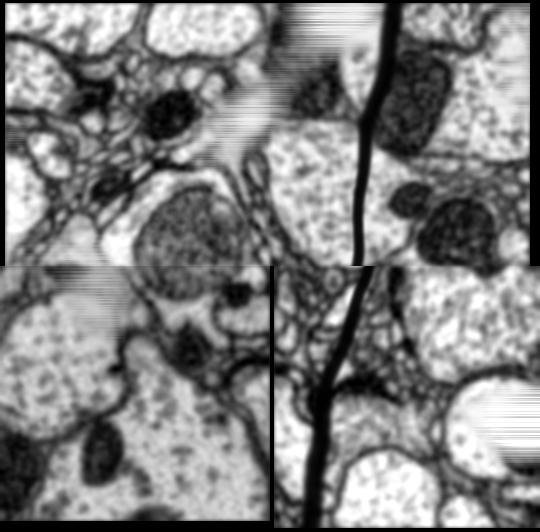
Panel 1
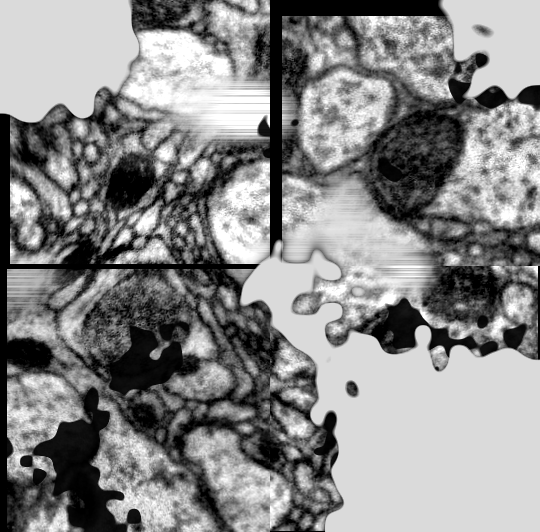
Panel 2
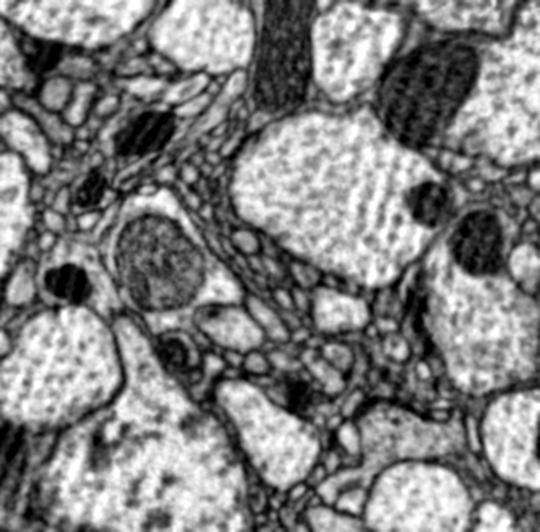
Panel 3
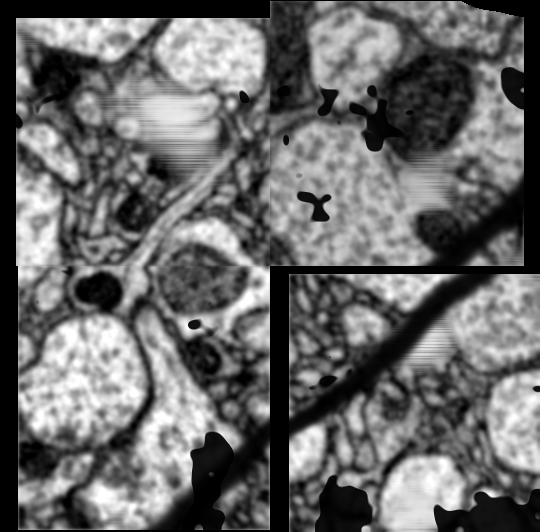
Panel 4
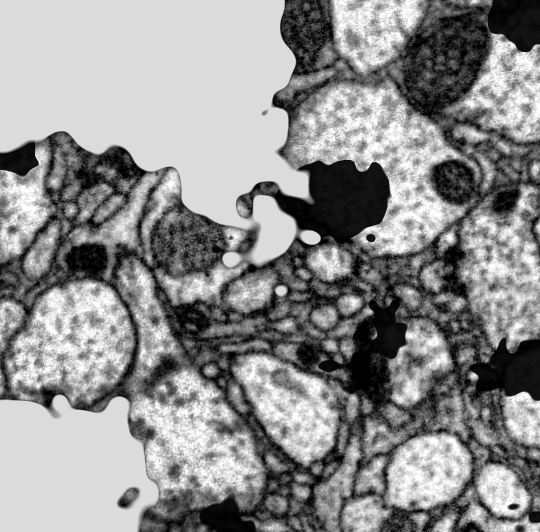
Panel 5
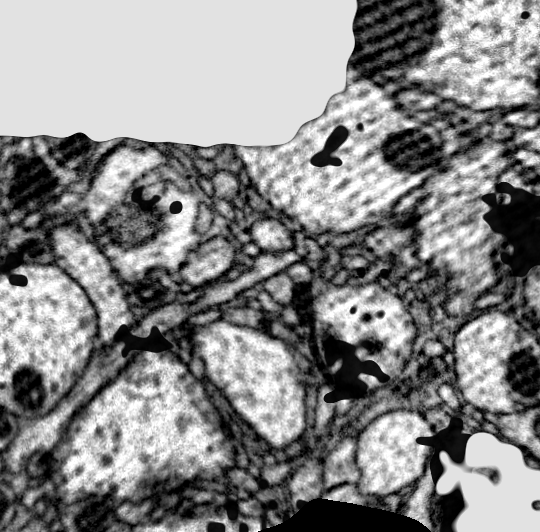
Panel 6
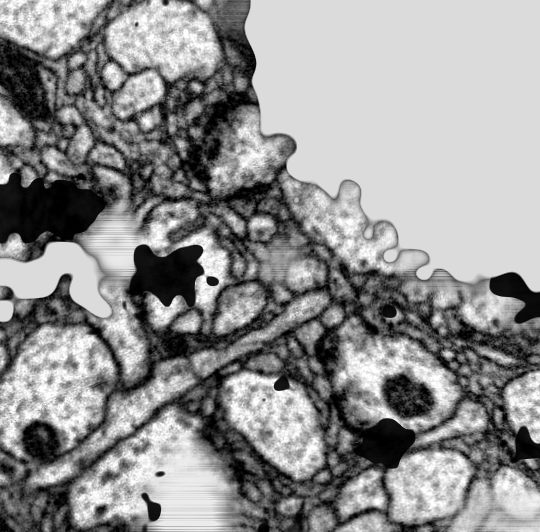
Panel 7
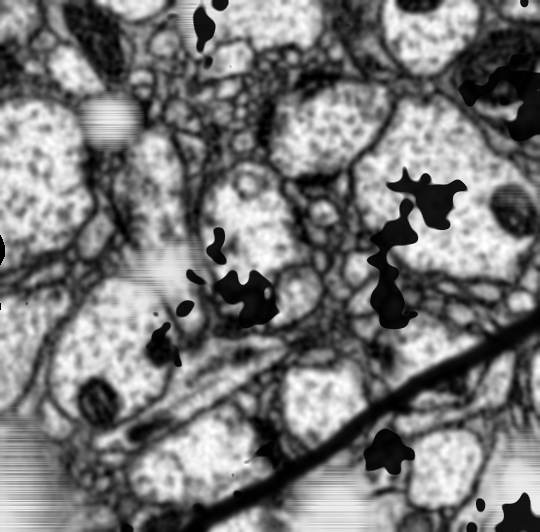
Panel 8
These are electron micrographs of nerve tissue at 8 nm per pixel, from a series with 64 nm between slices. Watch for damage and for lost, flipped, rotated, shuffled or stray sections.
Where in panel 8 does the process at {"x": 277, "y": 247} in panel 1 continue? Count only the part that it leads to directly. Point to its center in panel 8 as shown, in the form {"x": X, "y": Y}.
{"x": 325, "y": 213}

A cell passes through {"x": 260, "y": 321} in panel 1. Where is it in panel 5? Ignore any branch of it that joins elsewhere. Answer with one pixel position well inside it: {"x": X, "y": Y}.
{"x": 251, "y": 294}

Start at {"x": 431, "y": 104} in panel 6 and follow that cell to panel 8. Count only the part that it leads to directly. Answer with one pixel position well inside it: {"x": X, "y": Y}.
{"x": 506, "y": 144}

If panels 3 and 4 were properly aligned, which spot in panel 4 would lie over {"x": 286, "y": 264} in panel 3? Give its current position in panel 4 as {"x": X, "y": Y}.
{"x": 328, "y": 288}

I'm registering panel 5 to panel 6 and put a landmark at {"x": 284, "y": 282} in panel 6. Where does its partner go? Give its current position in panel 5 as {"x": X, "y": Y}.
{"x": 329, "y": 309}

